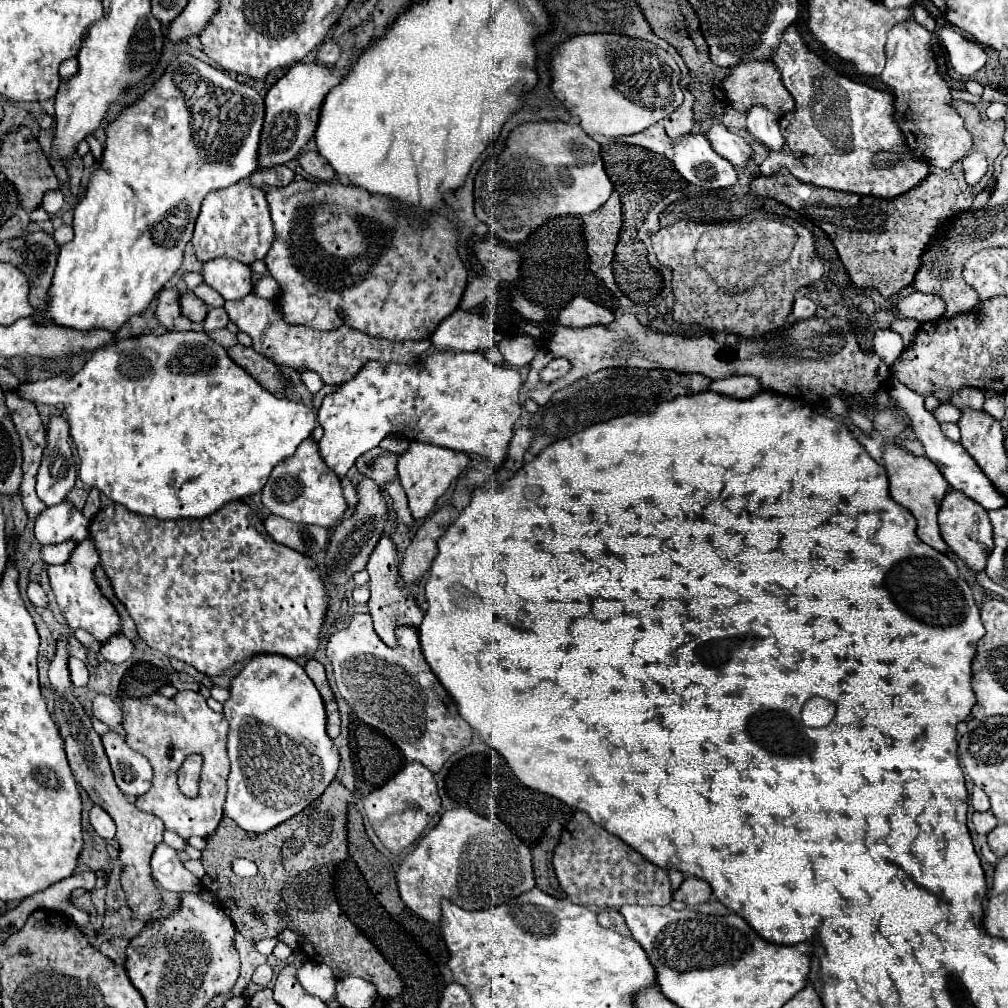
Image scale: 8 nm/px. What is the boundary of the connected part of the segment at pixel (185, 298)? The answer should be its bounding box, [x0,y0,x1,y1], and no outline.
[179,290,207,322]

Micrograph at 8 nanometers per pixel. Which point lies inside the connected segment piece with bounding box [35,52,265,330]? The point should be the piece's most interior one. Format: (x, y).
(197, 130)

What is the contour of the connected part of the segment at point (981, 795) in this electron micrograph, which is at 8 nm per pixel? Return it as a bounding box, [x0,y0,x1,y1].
[971,788,989,812]

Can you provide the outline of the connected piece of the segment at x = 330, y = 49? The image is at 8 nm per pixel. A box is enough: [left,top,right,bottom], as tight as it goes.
[315,40,341,66]

